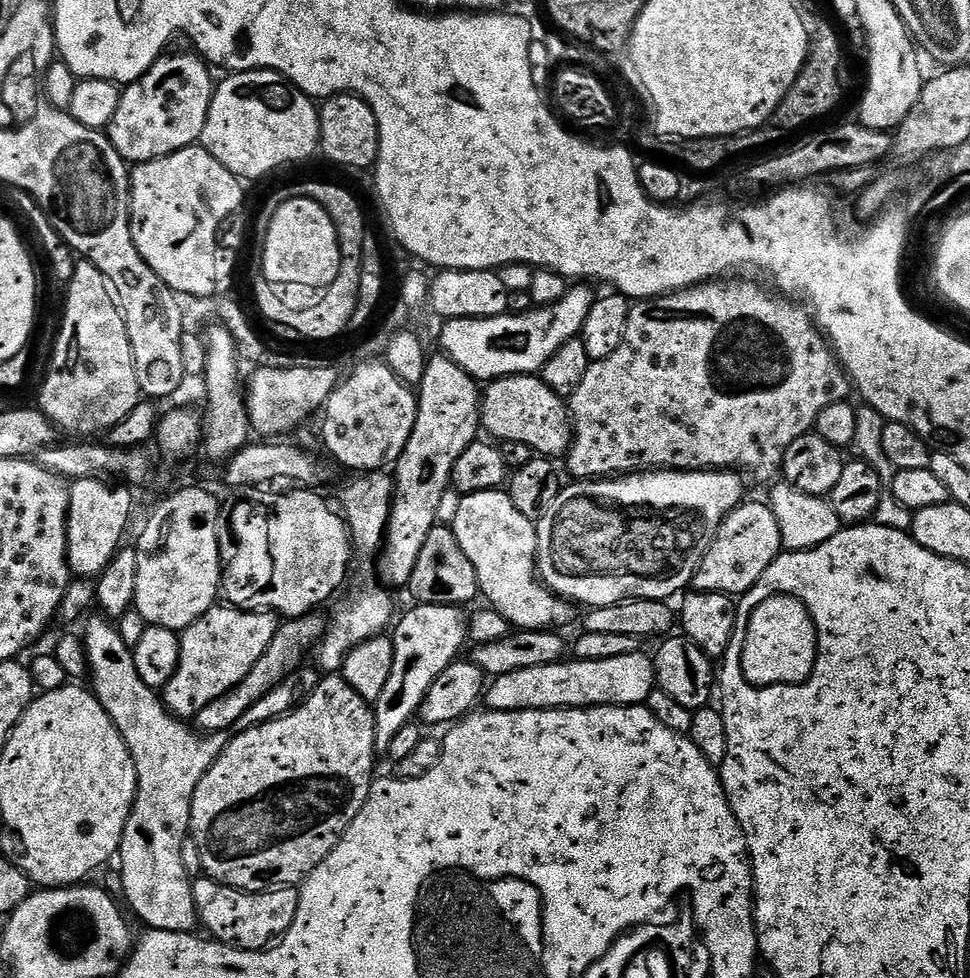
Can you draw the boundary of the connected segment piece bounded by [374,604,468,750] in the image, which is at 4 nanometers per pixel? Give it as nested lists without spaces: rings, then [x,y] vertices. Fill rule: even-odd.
[[[416,604],[401,620],[399,617],[395,621],[396,632],[391,633],[394,670],[390,670],[390,678],[374,702],[377,749],[388,749],[394,734],[398,734],[398,730],[402,730],[402,726],[406,726],[419,713],[426,690],[434,686],[438,674],[456,663],[461,655],[460,647],[468,640],[468,626],[466,616],[460,612],[463,611],[459,607]]]

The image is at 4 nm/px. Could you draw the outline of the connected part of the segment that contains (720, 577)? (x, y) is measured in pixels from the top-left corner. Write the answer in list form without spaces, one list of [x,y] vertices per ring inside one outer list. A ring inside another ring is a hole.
[[[741,502],[724,519],[714,542],[706,550],[698,570],[692,576],[691,587],[698,592],[713,592],[739,598],[766,574],[782,551],[778,518],[767,503]]]

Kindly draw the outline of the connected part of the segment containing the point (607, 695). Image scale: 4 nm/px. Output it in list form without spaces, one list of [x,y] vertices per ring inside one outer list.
[[[639,651],[634,654],[622,654],[622,658],[602,658],[601,660],[568,658],[550,666],[530,666],[530,670],[514,670],[510,674],[495,677],[487,685],[482,700],[494,712],[521,712],[539,708],[631,708],[644,706],[647,705],[652,691],[658,687],[653,657],[644,655],[643,651]]]

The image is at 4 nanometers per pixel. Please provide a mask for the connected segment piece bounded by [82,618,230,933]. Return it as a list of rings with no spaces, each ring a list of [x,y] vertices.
[[[89,619],[88,629],[82,632],[84,649],[88,655],[90,681],[92,680],[90,691],[102,706],[102,710],[106,710],[106,714],[114,722],[118,734],[122,734],[136,763],[134,773],[136,801],[126,822],[126,830],[122,834],[118,853],[120,880],[124,883],[123,899],[126,904],[128,899],[127,907],[129,909],[132,907],[136,911],[137,918],[148,923],[149,929],[195,933],[198,928],[198,917],[192,893],[193,881],[184,869],[182,846],[190,836],[194,790],[198,790],[198,782],[202,782],[212,763],[224,753],[230,736],[228,732],[201,734],[191,727],[188,729],[183,719],[173,716],[164,704],[161,693],[157,689],[148,688],[146,682],[138,678],[138,666],[134,666],[132,649],[126,646],[126,642],[122,642],[119,627],[107,619],[99,619]]]

